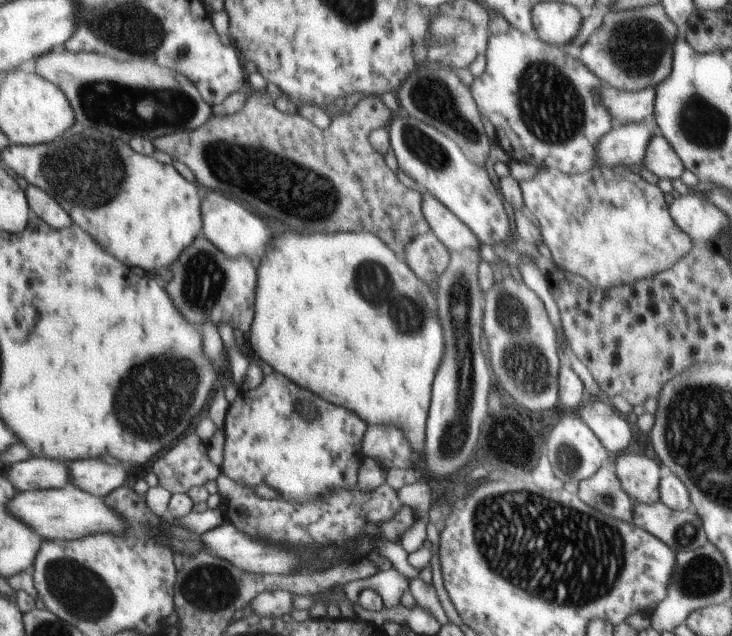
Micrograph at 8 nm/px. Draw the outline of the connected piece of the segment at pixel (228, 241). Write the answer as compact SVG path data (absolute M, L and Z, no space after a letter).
M210 190L200 205L200 216L202 234L216 245L217 249L224 252L229 257L237 257L240 255L250 256L250 258L260 258L264 248L270 244L272 240L272 232L270 228L255 216L252 212L240 206L239 202L234 202L214 190Z

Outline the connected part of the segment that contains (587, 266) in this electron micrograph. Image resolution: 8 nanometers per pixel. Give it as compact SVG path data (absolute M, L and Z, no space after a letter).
M592 167L577 175L564 174L558 169L538 168L537 175L519 187L526 210L538 218L543 242L557 268L578 274L605 291L614 286L632 285L636 280L672 268L693 247L693 240L672 220L664 193L658 185L645 182L635 167Z

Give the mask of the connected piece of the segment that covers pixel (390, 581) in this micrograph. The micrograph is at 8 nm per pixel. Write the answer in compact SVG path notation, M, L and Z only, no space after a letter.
M392 567L390 570L372 575L371 577L347 582L342 591L353 602L357 602L359 592L364 589L375 590L383 600L383 606L391 608L400 603L403 592L409 591L409 580Z

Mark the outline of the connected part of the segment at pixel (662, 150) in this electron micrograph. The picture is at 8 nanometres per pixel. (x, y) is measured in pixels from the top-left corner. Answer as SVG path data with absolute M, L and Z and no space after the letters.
M661 136L650 137L641 167L647 168L659 180L676 180L685 168L676 151Z

